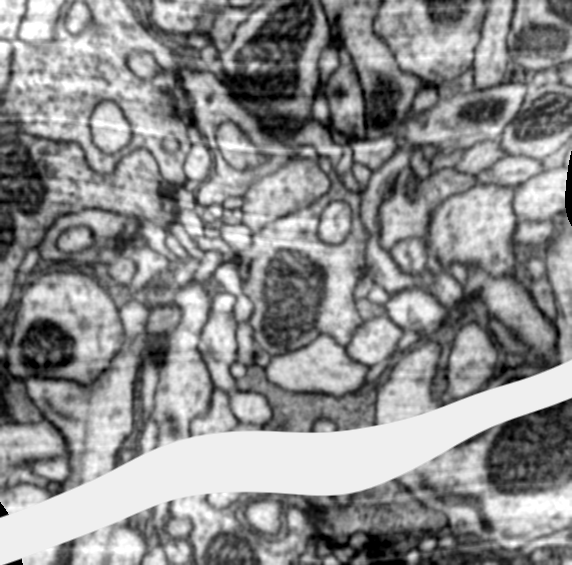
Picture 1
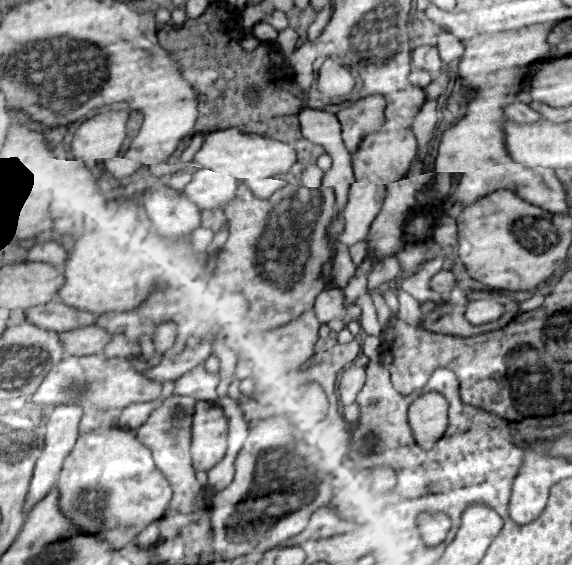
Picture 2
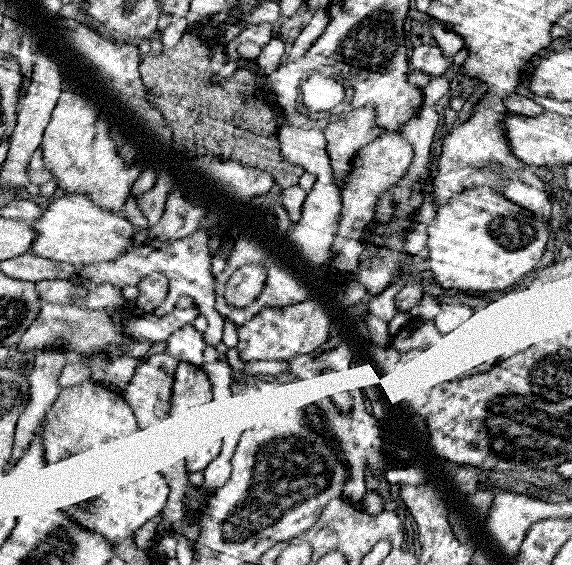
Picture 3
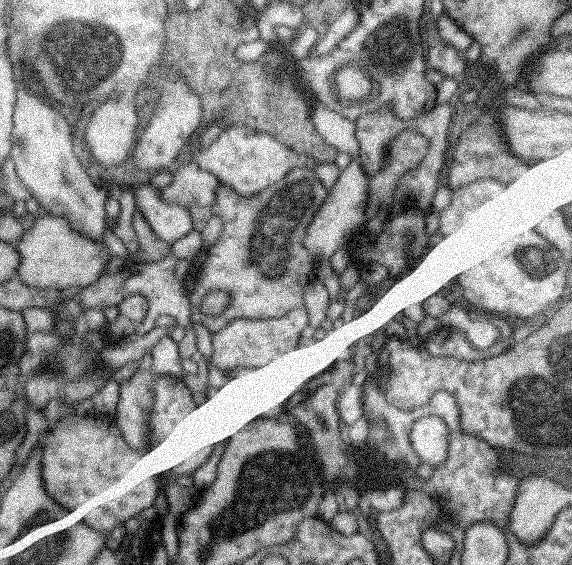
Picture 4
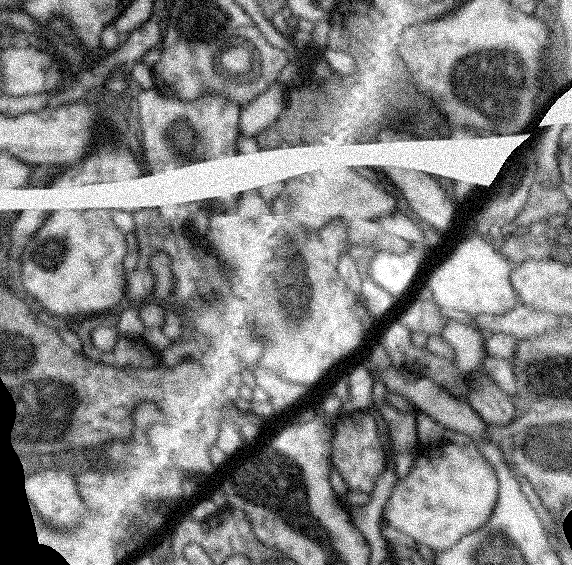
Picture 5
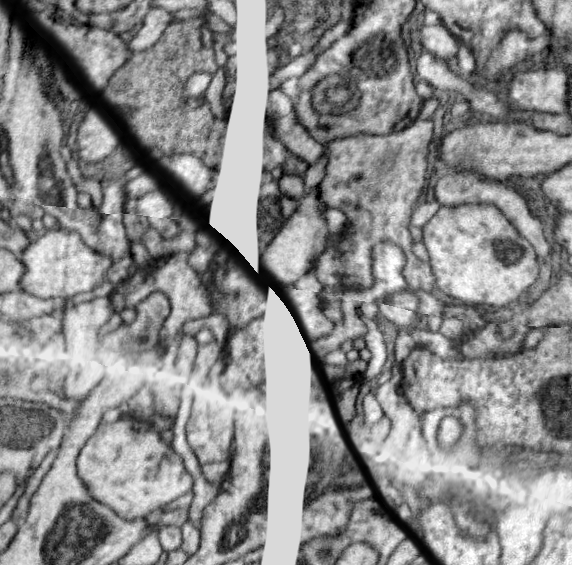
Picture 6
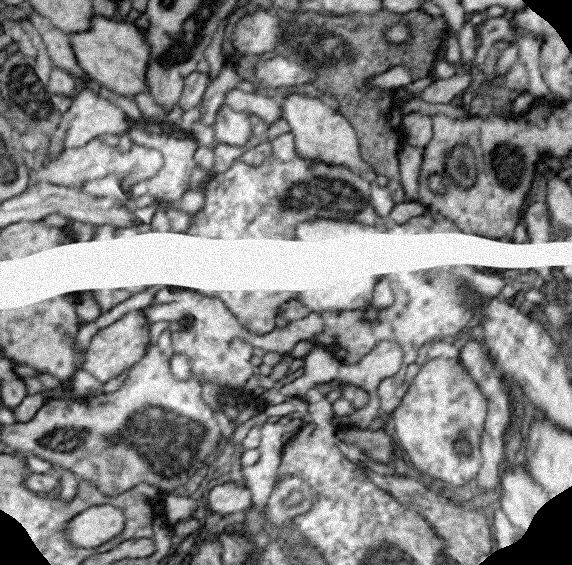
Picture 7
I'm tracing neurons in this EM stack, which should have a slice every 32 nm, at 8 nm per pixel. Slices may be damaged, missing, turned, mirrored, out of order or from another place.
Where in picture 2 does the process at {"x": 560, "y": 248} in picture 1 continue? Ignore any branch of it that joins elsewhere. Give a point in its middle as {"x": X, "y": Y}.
{"x": 29, "y": 217}

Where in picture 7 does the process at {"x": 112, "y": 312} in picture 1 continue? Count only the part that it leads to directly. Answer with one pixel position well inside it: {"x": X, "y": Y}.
{"x": 438, "y": 426}

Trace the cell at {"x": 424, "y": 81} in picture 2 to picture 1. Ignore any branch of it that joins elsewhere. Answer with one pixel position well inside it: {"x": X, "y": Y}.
{"x": 178, "y": 528}

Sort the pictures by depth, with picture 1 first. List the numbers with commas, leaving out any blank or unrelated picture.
1, 2, 3, 4, 5, 6, 7

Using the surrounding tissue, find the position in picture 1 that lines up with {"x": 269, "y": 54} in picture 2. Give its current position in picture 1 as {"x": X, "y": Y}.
{"x": 335, "y": 533}

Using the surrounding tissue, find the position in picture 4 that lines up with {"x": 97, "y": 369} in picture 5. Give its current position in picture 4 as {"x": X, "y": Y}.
{"x": 489, "y": 365}

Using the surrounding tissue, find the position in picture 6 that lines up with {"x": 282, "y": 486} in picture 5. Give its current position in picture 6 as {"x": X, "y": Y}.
{"x": 317, "y": 467}

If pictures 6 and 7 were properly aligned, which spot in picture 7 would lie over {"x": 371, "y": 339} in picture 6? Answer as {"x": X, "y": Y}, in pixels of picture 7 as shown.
{"x": 281, "y": 363}

